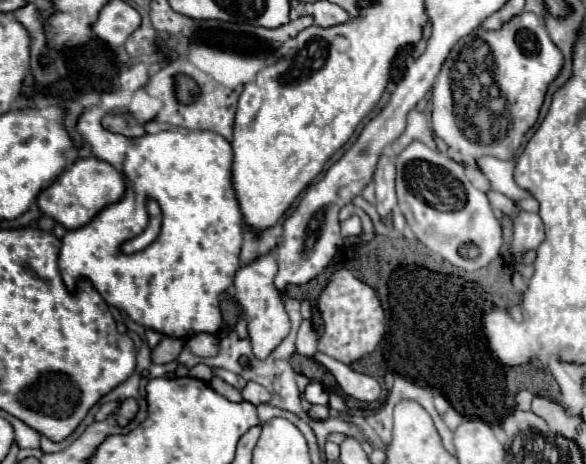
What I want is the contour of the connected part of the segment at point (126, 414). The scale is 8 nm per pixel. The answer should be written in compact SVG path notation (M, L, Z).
M133 398L123 400L121 406L119 406L119 410L117 410L117 422L119 422L119 426L127 426L135 418L137 412L139 412L137 400L133 400Z

